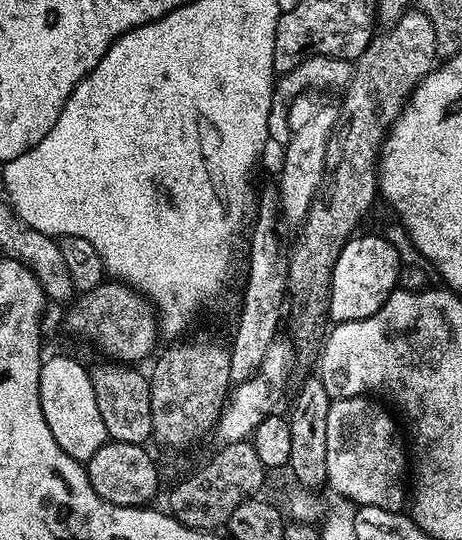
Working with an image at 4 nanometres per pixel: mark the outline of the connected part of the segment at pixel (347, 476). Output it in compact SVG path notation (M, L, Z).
M370 396L340 397L332 400L329 407L329 420L326 436L326 459L329 463L327 485L340 498L346 499L356 506L368 505L381 507L385 511L400 512L409 497L409 453L403 450L405 437L395 426L395 421L382 409L384 406Z

